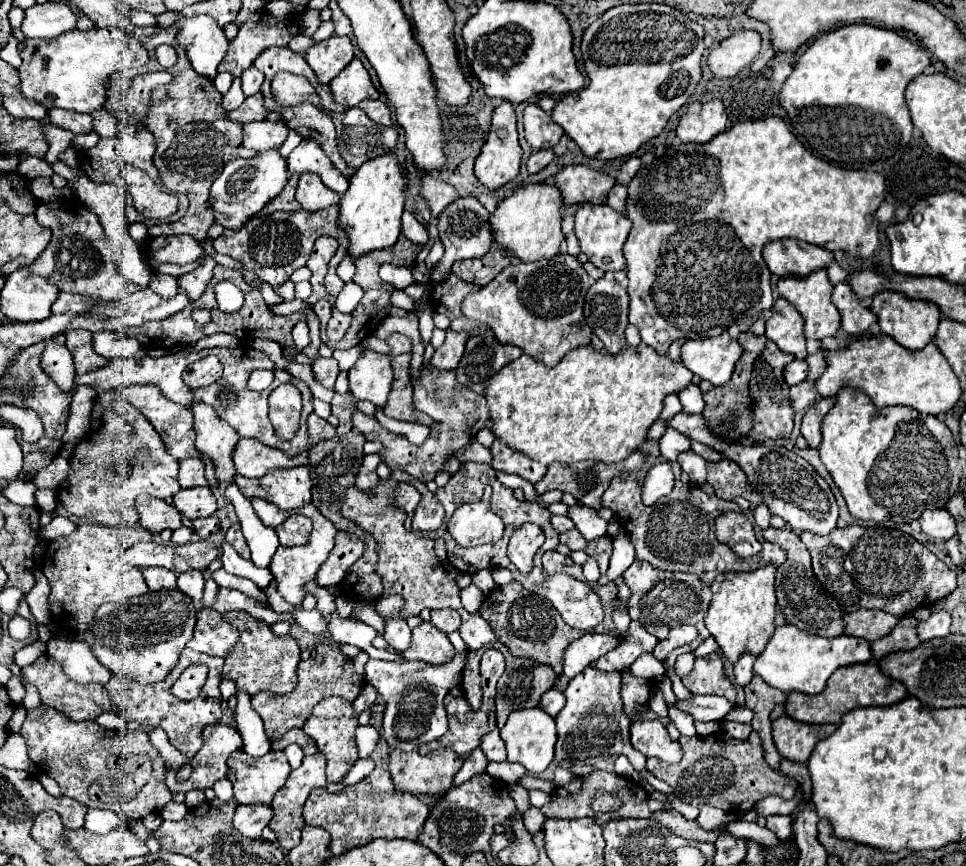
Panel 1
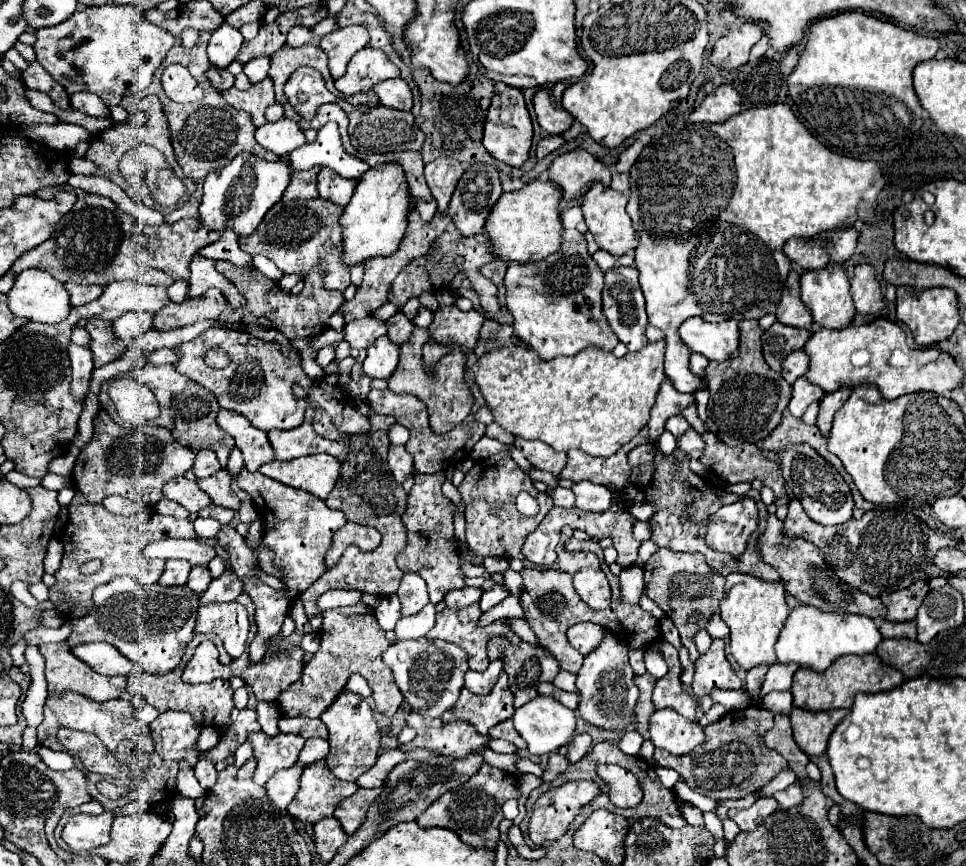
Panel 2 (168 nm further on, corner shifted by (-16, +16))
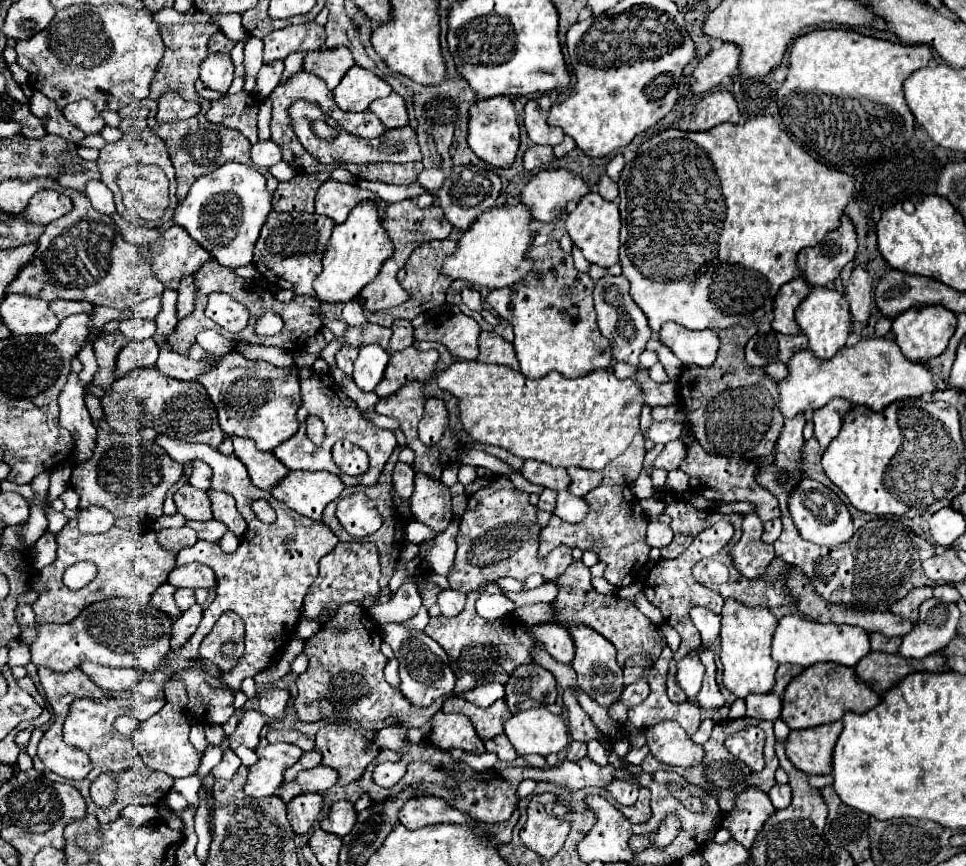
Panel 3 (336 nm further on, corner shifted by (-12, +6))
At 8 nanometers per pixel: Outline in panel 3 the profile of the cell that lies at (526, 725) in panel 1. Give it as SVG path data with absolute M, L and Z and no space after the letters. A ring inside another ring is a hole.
M532 708L514 714L504 722L504 734L520 756L548 756L568 746L566 720L546 708Z

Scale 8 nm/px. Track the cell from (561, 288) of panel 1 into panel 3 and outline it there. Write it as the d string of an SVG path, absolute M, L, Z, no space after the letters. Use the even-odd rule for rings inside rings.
M556 240L544 246L532 246L528 258L534 260L534 268L520 282L490 290L486 296L486 302L514 328L514 350L520 372L536 380L548 372L580 378L594 370L606 370L612 364L612 348L596 324L592 302L594 280L574 268L572 256L562 252Z

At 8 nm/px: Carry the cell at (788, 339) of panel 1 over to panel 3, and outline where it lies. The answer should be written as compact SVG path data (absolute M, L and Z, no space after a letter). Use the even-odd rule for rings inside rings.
M796 278L780 288L774 300L774 320L772 320L772 328L776 332L788 334L788 336L796 336L800 332L794 320L794 310L810 294L810 290L812 286L804 278Z

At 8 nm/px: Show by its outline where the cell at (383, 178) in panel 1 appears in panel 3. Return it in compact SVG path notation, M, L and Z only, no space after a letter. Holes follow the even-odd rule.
M372 202L358 204L350 212L348 220L336 224L332 230L332 238L322 258L324 268L320 276L314 280L316 298L320 302L330 302L330 304L354 300L360 294L360 290L376 278L380 266L384 264L384 258L390 258L390 254L392 254L392 240L388 238L388 234L384 234L376 204Z

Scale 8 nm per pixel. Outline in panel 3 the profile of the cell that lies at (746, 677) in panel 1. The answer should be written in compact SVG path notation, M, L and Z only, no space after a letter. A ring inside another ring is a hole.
M750 694L746 698L746 716L758 718L758 720L778 720L780 718L780 708L782 702L776 694Z

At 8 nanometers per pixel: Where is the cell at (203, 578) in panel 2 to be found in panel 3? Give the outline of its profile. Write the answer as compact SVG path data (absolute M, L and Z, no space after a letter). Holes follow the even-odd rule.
M176 590L176 592L174 592L174 602L176 602L176 606L178 606L182 612L186 612L186 610L196 602L194 590Z

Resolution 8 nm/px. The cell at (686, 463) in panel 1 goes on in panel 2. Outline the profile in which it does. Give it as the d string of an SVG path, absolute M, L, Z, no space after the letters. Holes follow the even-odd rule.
M690 430L678 438L678 450L682 450L688 458L700 458L704 454L704 440L698 432Z

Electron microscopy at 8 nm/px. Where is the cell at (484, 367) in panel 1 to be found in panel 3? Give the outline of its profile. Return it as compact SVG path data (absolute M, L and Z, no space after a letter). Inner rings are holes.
M480 332L478 346L480 346L478 362L504 364L504 366L510 366L512 370L518 370L518 360L514 356L514 346L506 344L504 338L500 338L496 332Z

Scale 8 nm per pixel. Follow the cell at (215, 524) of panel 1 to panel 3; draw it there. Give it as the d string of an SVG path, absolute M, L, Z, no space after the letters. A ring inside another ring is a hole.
M208 520L208 522L186 522L186 526L194 528L198 538L200 540L208 540L208 542L218 542L224 532L228 530L222 522L216 522L216 520Z

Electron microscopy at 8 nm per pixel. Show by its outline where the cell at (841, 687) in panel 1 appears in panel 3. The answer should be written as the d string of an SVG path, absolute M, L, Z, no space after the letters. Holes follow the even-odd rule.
M824 662L824 664L808 666L786 686L782 696L782 720L792 730L804 730L826 722L836 722L846 712L864 714L872 710L878 702L880 702L880 696L872 692L872 688L860 682L854 668L844 668L834 662Z

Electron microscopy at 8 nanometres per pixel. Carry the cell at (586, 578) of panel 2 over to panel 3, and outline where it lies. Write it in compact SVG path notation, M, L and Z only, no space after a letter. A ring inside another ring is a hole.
M498 478L494 484L478 490L468 498L468 508L460 520L456 536L458 550L448 574L450 588L466 594L478 590L482 582L494 582L502 576L524 580L536 572L548 582L556 580L570 566L572 549L561 545L545 559L538 558L538 534L536 508L528 502L528 494L516 490L508 478Z

